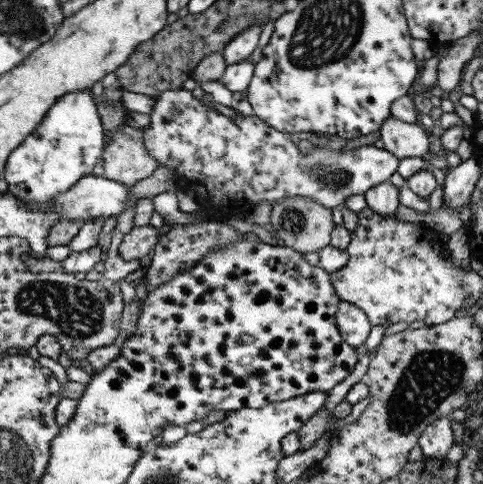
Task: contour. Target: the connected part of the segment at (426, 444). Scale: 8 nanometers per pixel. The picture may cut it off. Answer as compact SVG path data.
M446 417L434 420L424 428L417 442L424 457L446 457L454 444L452 424Z

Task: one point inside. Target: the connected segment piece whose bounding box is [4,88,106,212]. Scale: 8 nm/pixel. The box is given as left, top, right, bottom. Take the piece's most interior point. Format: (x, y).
(69, 144)

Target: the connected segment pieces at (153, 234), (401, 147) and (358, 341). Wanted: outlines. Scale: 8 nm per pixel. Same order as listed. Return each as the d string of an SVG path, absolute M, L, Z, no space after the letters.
M136 226L130 234L125 236L121 252L129 262L139 260L154 253L160 244L162 229L154 226Z
M388 116L379 131L383 148L399 159L414 156L423 158L428 154L428 135L420 123L405 123Z
M341 298L337 305L335 319L344 342L354 348L364 344L370 334L372 323L358 305L346 302Z

